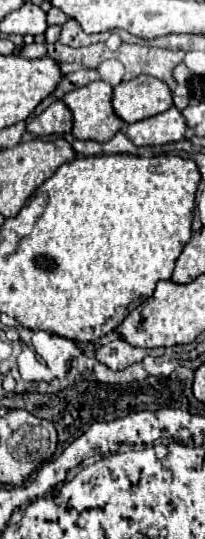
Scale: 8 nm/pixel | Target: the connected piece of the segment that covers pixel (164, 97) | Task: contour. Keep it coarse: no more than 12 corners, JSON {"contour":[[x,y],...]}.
{"contour":[[154,76],[114,86],[112,106],[126,124],[172,106]]}

